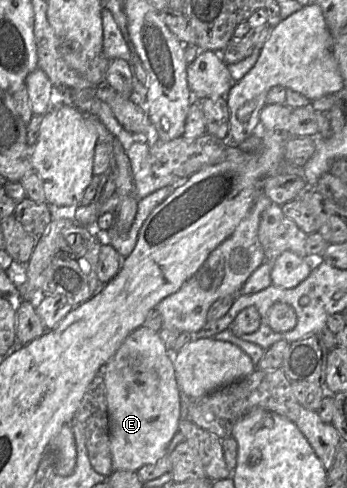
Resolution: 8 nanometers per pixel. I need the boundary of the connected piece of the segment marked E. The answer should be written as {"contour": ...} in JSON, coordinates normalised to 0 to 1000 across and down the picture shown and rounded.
{"contour":[[[418,668],[378,680],[354,699],[334,723],[320,732],[300,752],[300,785],[303,811],[308,822],[308,838],[317,859],[317,922],[323,936],[323,953],[329,965],[378,965],[395,967],[415,953],[444,951],[481,928],[481,916],[501,891],[516,883],[519,865],[519,797],[513,793],[504,758],[499,748],[499,732],[476,713],[458,680],[447,680]]]}

